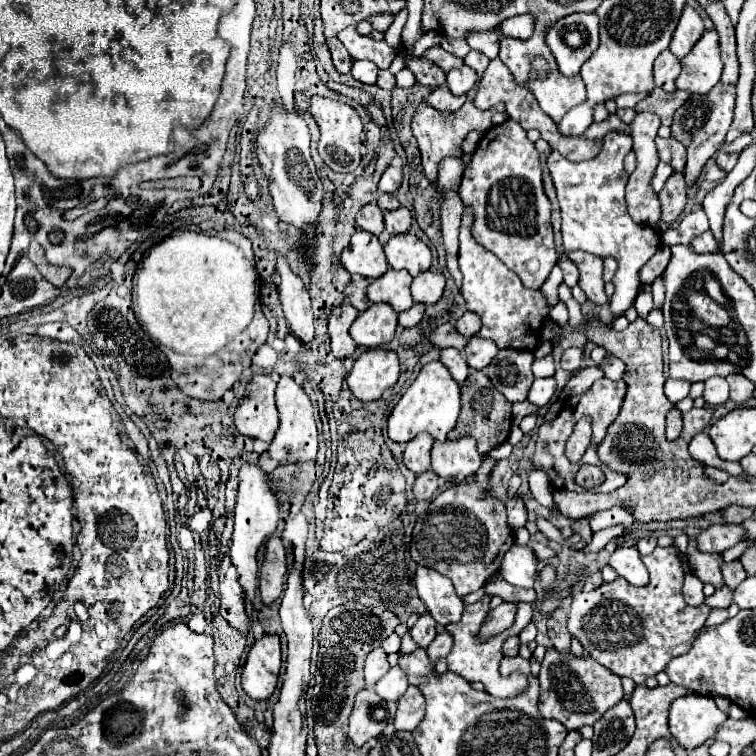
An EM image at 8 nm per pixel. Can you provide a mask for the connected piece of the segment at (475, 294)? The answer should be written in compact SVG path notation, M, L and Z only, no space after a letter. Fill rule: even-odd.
M464 206L462 228L460 228L460 270L464 274L462 296L466 300L466 308L480 316L482 330L480 336L492 340L498 348L520 348L533 352L538 345L542 322L548 318L550 308L540 290L526 288L518 274L504 266L490 250L478 244L472 238L472 222L474 210Z

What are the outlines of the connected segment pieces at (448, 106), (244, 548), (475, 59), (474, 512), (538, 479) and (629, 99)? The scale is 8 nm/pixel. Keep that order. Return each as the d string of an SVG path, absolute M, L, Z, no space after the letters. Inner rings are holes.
M440 86L430 92L426 102L440 112L456 112L466 102L466 96L452 96L446 86Z
M246 464L240 470L240 486L238 486L238 502L236 502L236 514L234 514L234 536L232 536L232 548L230 558L232 564L238 568L240 584L244 588L246 598L254 598L256 592L256 552L260 544L276 530L278 526L278 498L270 490L268 474L260 470L256 464Z
M470 50L468 54L466 54L466 58L464 58L464 62L472 68L472 70L476 70L476 74L478 74L478 78L484 74L484 70L486 70L486 66L488 66L488 58L484 56L484 54L480 54L480 52L476 52L476 50Z
M486 456L482 466L474 474L474 482L452 486L430 502L428 510L418 516L410 556L420 566L430 566L440 574L448 576L458 592L458 596L466 596L480 586L484 586L492 574L500 570L502 556L514 544L514 534L506 522L506 504L500 502L490 490L490 474L496 466L496 460ZM446 558L484 558L476 562L446 562Z
M532 468L532 470L530 470L530 476L528 476L528 482L530 482L530 492L532 492L532 496L534 496L542 506L546 506L546 508L550 508L550 510L556 512L556 508L554 508L554 498L552 498L552 490L554 490L554 488L552 488L546 472L544 472L542 468Z
M644 92L644 94L622 94L622 96L618 96L616 98L617 108L625 109L625 108L634 108L640 100L644 100L648 94Z

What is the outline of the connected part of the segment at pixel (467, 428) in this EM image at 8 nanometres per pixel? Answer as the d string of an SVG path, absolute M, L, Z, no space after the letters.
M472 370L468 380L462 384L462 412L458 418L458 426L448 434L450 440L458 440L462 436L472 436L478 442L478 452L488 454L496 446L504 444L510 436L512 428L512 404L492 388L488 376L480 370Z

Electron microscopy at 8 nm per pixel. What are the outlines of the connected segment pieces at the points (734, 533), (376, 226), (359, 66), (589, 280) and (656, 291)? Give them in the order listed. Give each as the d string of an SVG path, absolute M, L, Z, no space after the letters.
M714 524L696 536L696 544L700 552L720 554L732 548L734 544L738 544L742 536L744 536L744 528L738 524Z
M366 204L360 208L360 212L356 214L356 224L370 232L370 234L380 234L384 230L384 220L382 220L382 210L376 204Z
M358 60L352 66L352 76L354 80L362 82L362 84L376 84L376 74L378 74L378 66L374 62L368 60Z
M574 250L568 252L568 258L578 266L580 270L580 280L578 286L584 290L584 294L588 296L590 302L594 304L606 304L608 296L604 294L604 280L602 280L602 258L582 252L582 250Z
M658 276L654 282L652 282L652 294L654 294L654 306L656 308L662 308L664 304L664 276Z

